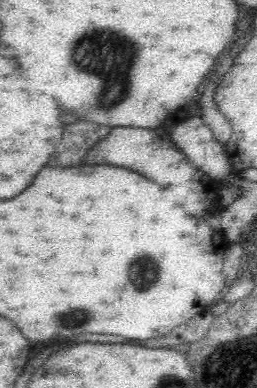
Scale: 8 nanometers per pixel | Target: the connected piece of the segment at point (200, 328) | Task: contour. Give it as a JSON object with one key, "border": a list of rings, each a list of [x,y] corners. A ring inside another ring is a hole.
{"border":[[[208,308],[202,314],[194,316],[184,324],[180,324],[166,337],[155,339],[155,348],[166,345],[178,345],[182,343],[194,343],[205,337],[210,330],[211,322],[215,317]]]}

